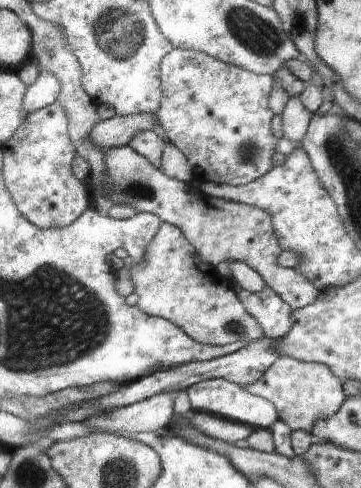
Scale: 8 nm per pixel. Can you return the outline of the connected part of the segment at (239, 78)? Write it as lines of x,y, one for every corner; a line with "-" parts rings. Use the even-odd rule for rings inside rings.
172,48
160,66
160,82
163,84
163,99
156,118
169,141
184,152
192,167
196,184
213,182
225,185
248,185
264,177
274,168
273,154
278,139
271,132
273,112
269,108
269,96
273,90
273,76
255,74
239,66
221,62
205,52

